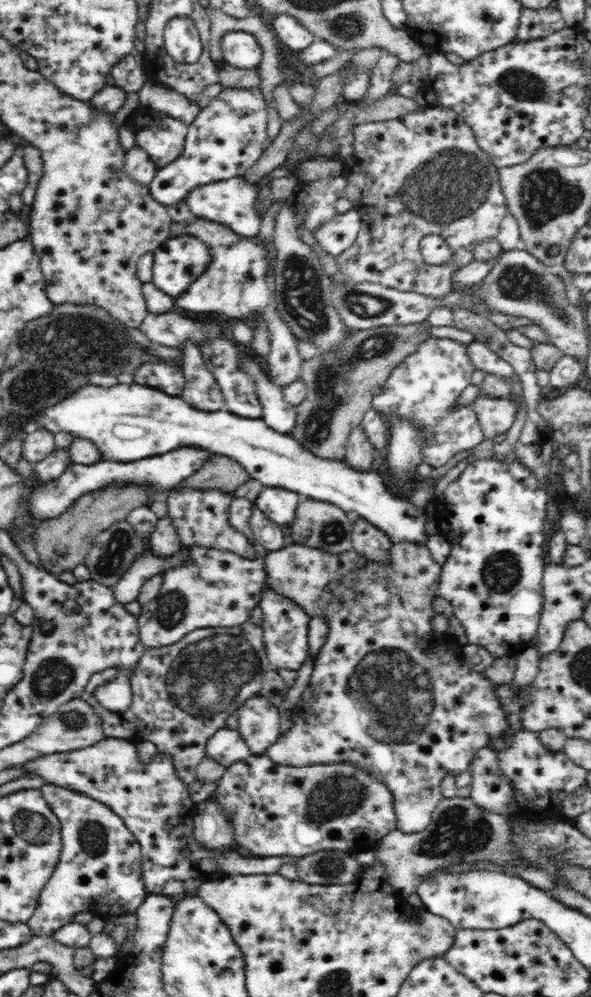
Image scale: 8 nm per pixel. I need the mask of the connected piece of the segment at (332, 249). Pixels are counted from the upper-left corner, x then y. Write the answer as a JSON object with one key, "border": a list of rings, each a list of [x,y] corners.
{"border":[[[350,209],[344,214],[338,214],[330,223],[320,226],[314,239],[324,253],[337,257],[357,239],[361,223],[358,211]]]}

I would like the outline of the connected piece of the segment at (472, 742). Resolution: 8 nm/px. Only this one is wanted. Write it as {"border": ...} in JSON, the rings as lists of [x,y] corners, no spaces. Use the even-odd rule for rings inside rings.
{"border":[[[408,541],[394,542],[389,550],[388,562],[367,560],[359,553],[350,551],[330,554],[326,550],[314,546],[290,544],[276,551],[268,552],[265,557],[267,571],[267,589],[277,592],[298,603],[310,616],[322,618],[329,625],[329,634],[325,643],[315,656],[311,681],[303,691],[300,701],[291,709],[294,727],[288,730],[267,750],[267,755],[278,765],[304,768],[304,764],[334,765],[336,760],[352,760],[356,768],[368,768],[372,776],[380,776],[380,780],[388,780],[388,788],[392,788],[392,796],[396,796],[396,829],[404,834],[414,834],[424,830],[431,823],[431,816],[437,804],[443,799],[440,784],[444,776],[457,776],[470,771],[471,760],[478,749],[487,745],[488,740],[502,735],[510,726],[506,714],[498,699],[494,681],[484,679],[478,672],[472,672],[462,658],[456,658],[457,645],[452,640],[438,642],[442,636],[430,634],[430,616],[434,614],[430,602],[437,596],[441,566],[432,559],[428,548],[423,544],[412,544]]]}

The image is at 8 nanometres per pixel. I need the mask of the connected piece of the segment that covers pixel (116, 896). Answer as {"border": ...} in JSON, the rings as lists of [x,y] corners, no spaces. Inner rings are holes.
{"border":[[[51,784],[42,785],[38,790],[60,821],[63,847],[60,860],[27,922],[32,934],[52,937],[59,928],[74,922],[80,913],[90,912],[100,918],[135,914],[148,892],[140,845],[124,821],[103,802],[78,790]]]}

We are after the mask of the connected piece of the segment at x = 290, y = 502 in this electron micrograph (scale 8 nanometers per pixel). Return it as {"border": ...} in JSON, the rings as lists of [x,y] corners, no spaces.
{"border":[[[265,487],[254,505],[273,522],[286,527],[295,520],[297,508],[302,500],[296,492],[284,488]]]}

